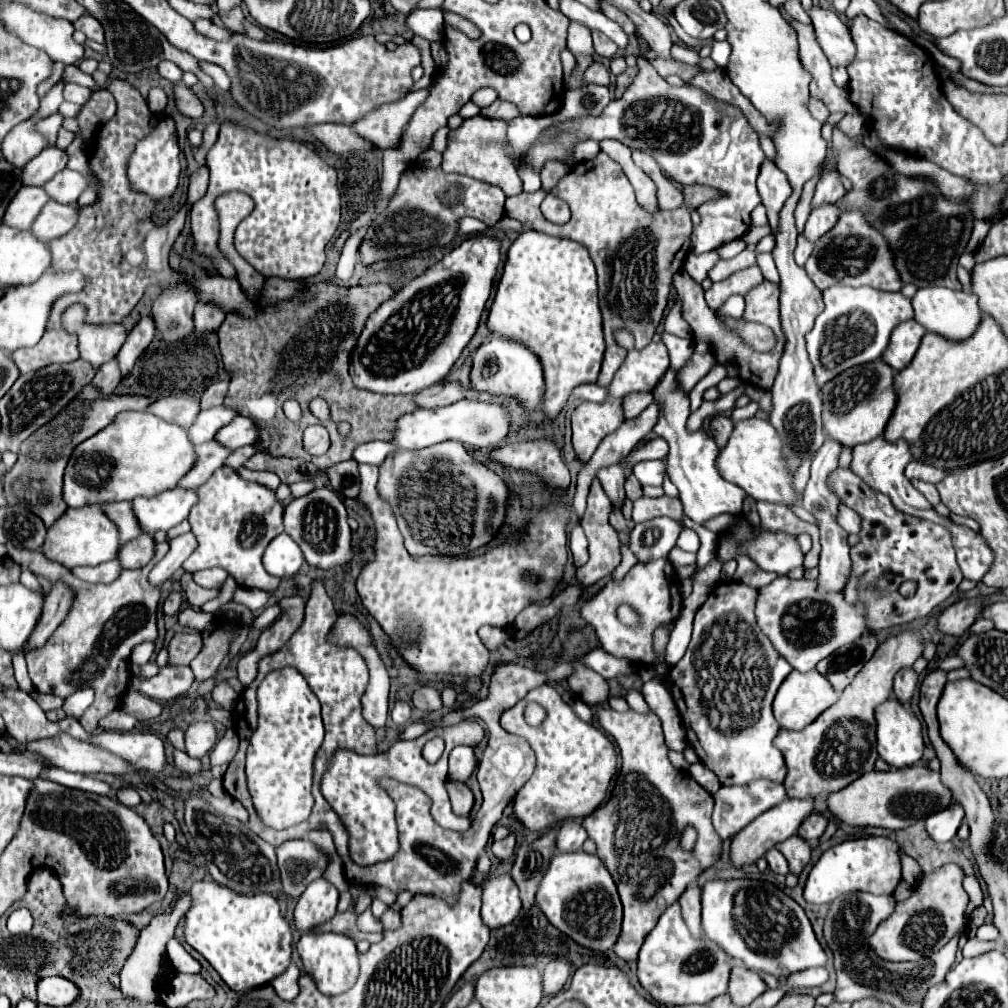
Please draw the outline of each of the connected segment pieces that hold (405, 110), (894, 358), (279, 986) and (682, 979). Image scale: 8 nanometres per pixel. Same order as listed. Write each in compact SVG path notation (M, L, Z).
M429 86L411 92L399 102L383 104L377 110L369 112L363 120L355 122L353 130L379 150L396 147L401 140L405 122L409 122L413 110L417 110L417 106L427 96L429 96Z
M915 320L901 322L901 326L897 326L897 330L893 330L893 334L889 338L889 350L885 350L881 360L887 362L895 372L903 370L915 356L923 334L925 334L923 326L917 324Z
M289 964L289 968L285 970L285 974L279 974L277 978L273 978L271 986L277 990L279 998L293 1000L299 994L297 978L299 978L299 968L295 964Z
M676 901L659 918L657 926L647 934L639 958L637 978L641 986L659 1004L707 1004L715 996L727 992L729 982L729 956L713 942L695 940L681 918L681 906Z

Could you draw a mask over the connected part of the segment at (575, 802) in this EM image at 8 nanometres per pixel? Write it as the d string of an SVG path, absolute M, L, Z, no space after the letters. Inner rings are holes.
M551 684L529 690L513 708L505 710L501 714L501 726L529 740L537 756L533 776L513 798L513 814L523 828L529 832L543 832L565 818L585 818L595 812L607 794L611 778L617 773L615 746L601 730L579 720ZM529 702L539 702L547 710L545 722L537 728L529 726L523 718L523 710Z

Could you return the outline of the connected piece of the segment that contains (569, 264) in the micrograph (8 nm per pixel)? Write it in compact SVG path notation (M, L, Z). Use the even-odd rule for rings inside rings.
M525 230L517 236L517 240L507 250L507 260L503 266L503 274L495 292L495 300L489 310L487 326L493 334L523 342L523 346L529 346L533 354L537 354L543 376L545 376L545 396L543 396L543 414L551 420L559 416L559 412L565 408L571 390L579 384L593 384L597 380L597 374L601 370L601 360L605 352L605 340L603 340L603 328L601 328L601 312L597 302L597 274L593 260L589 258L589 252L585 246L549 236L535 230Z

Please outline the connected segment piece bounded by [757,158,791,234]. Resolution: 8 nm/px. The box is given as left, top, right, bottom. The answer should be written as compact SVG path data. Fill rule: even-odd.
M767 158L761 164L761 174L757 178L757 190L759 196L763 198L763 206L767 208L767 218L773 228L773 234L777 232L777 222L779 222L779 210L783 208L785 200L791 194L791 186L785 178L785 174Z

